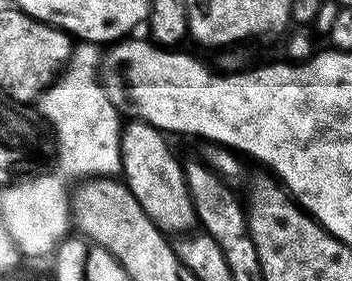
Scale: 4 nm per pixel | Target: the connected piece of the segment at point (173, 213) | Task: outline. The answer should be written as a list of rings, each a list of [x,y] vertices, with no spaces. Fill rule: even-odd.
[[[132,119],[129,122],[123,126],[120,135],[123,180],[161,229],[172,235],[191,230],[195,226],[192,224],[197,224],[198,214],[192,203],[192,190],[184,178],[184,165],[172,154],[169,138],[149,121]],[[151,189],[156,192],[156,197],[152,197]]]

